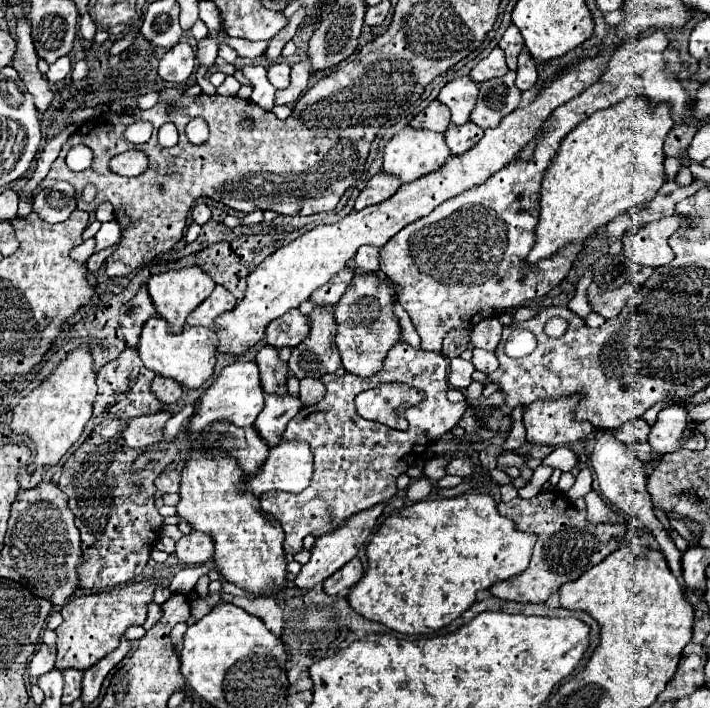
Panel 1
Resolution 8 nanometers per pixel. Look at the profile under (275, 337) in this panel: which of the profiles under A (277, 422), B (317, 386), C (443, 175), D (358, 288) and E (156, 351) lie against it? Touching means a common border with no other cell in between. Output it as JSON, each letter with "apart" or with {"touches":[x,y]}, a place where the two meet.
{"A":"apart","B":"apart","C":{"touches":[277,318]},"D":"apart","E":"apart"}

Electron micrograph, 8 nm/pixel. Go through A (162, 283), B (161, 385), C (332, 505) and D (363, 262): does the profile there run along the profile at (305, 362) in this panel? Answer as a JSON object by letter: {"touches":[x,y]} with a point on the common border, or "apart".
{"A":"apart","B":"apart","C":{"touches":[326,374]},"D":"apart"}

